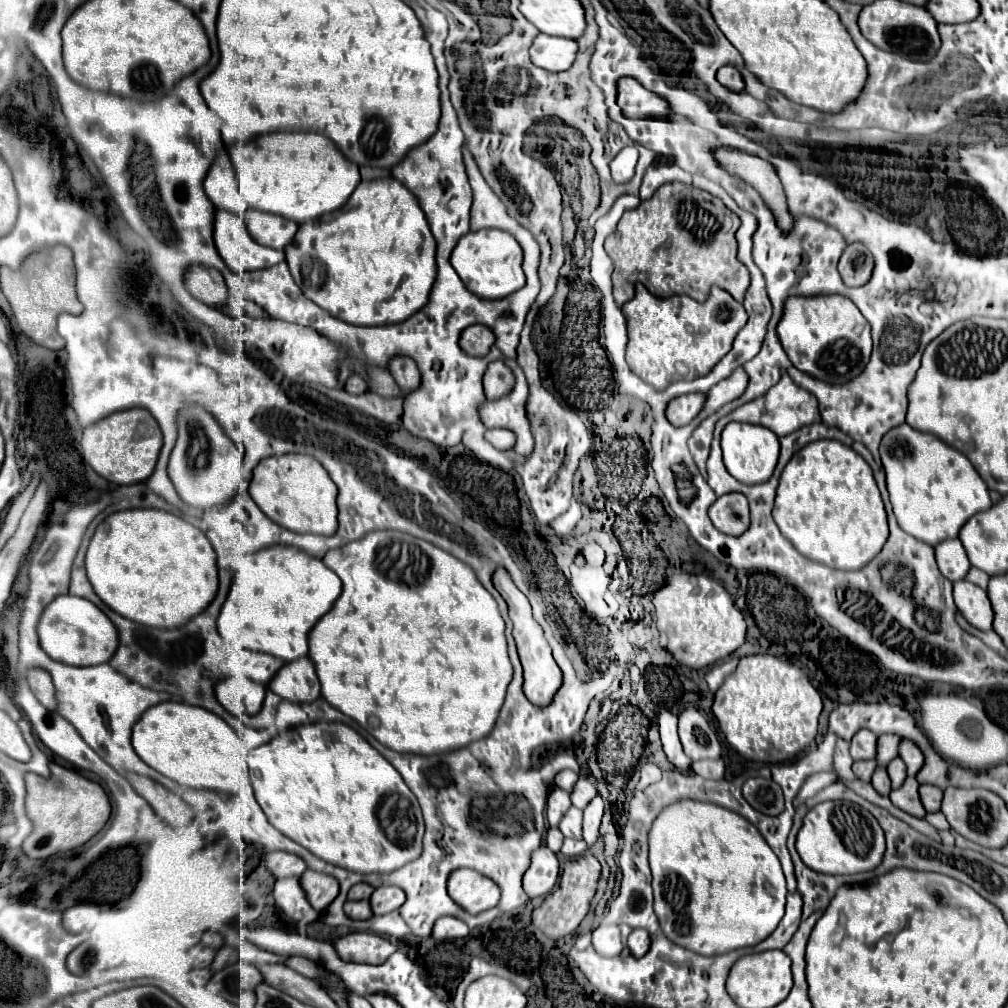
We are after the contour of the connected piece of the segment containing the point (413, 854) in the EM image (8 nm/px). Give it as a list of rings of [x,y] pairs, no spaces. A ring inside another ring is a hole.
[[[318,722],[318,724],[306,724],[306,726],[296,726],[288,732],[282,732],[278,734],[276,738],[272,738],[268,744],[262,744],[258,748],[254,748],[250,754],[248,754],[248,766],[250,766],[250,780],[252,780],[252,788],[254,788],[254,796],[260,804],[260,808],[264,810],[268,822],[280,830],[284,836],[288,836],[290,840],[298,842],[300,846],[304,846],[306,850],[310,850],[314,856],[334,864],[334,866],[340,866],[344,870],[350,870],[350,872],[358,872],[358,874],[388,874],[388,872],[394,872],[398,868],[402,868],[404,864],[416,860],[420,854],[422,854],[422,836],[424,836],[424,820],[422,820],[422,814],[420,814],[420,806],[416,802],[416,796],[410,792],[410,788],[404,784],[402,776],[394,770],[394,766],[378,752],[374,750],[356,730],[352,730],[350,726],[346,724],[340,724],[340,722],[330,722],[330,724],[324,724],[324,722]]]

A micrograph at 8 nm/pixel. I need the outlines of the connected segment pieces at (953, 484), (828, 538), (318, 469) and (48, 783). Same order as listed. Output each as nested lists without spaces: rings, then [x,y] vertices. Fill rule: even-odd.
[[[906,422],[882,438],[880,458],[900,528],[930,546],[956,538],[966,520],[992,506],[984,480],[962,452],[932,434],[910,428]]]
[[[818,440],[802,450],[798,450],[786,468],[782,470],[778,492],[776,492],[776,524],[784,538],[788,538],[794,548],[820,564],[834,570],[860,570],[870,560],[874,560],[888,540],[886,510],[880,498],[880,490],[874,482],[872,468],[864,462],[860,454],[836,440]]]
[[[284,454],[262,460],[254,468],[250,496],[268,518],[290,532],[334,536],[338,530],[338,488],[328,472],[322,468],[322,464],[316,462],[312,456]]]
[[[54,762],[50,764],[50,770],[52,770],[50,778],[42,778],[38,774],[26,774],[26,790],[28,790],[28,794],[26,794],[26,814],[32,820],[34,830],[24,840],[22,850],[24,850],[26,856],[30,856],[34,860],[48,858],[52,854],[66,852],[66,850],[72,850],[72,848],[86,844],[94,834],[98,834],[104,828],[104,824],[110,818],[110,800],[108,800],[104,788],[98,782],[92,782],[92,780],[80,776],[76,770],[58,766]]]

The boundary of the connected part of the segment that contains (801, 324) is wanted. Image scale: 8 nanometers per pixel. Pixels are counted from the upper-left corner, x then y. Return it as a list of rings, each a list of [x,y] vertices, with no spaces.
[[[838,294],[790,298],[778,324],[778,336],[790,362],[798,370],[830,384],[846,384],[862,374],[872,352],[868,320],[852,300]]]

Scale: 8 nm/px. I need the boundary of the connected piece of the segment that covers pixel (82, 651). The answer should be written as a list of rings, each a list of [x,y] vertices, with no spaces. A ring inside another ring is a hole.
[[[78,596],[54,598],[38,620],[38,638],[42,650],[56,662],[70,666],[96,666],[112,658],[118,648],[118,632],[108,616],[92,602]]]

